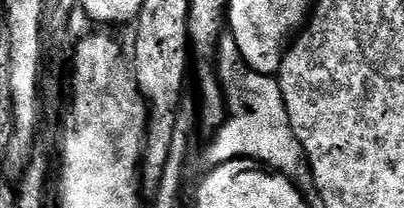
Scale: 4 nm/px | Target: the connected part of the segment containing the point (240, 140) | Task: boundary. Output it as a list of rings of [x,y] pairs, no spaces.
[[[228,33],[222,34],[215,59],[221,62],[219,79],[227,92],[227,118],[216,128],[214,135],[217,136],[205,147],[208,166],[215,168],[232,159],[252,159],[258,164],[280,171],[302,189],[312,188],[313,173],[309,170],[305,151],[289,124],[280,82],[274,76],[250,71],[241,60],[232,35]]]

